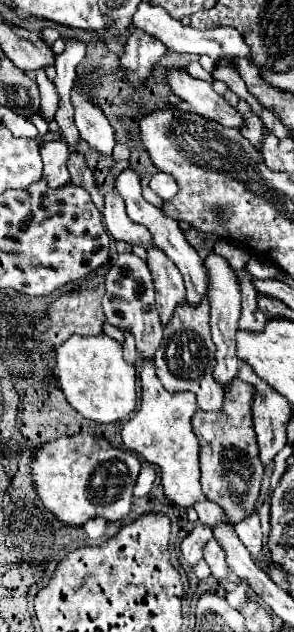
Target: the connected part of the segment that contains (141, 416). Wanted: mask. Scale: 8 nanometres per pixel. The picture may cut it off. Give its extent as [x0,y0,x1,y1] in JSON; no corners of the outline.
[122,360,206,508]

